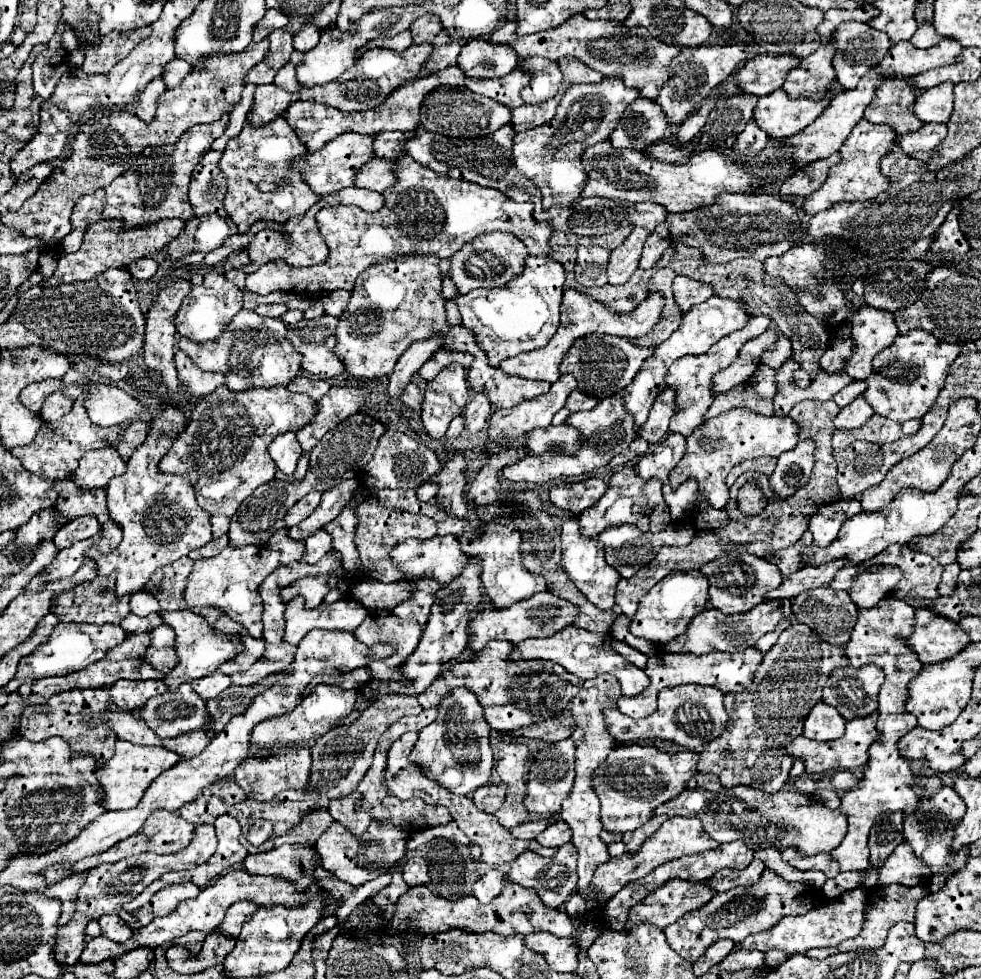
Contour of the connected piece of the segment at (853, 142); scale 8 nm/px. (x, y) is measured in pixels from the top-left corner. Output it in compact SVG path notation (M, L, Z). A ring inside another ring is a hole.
M862 119L852 129L852 133L844 141L844 145L840 147L842 161L830 169L826 183L818 191L814 191L812 195L806 197L804 211L810 215L816 215L834 203L840 203L840 201L870 201L870 199L878 197L880 193L884 193L890 187L890 179L886 175L882 175L880 159L888 151L892 151L894 143L896 143L896 133L892 127L872 125L866 119Z

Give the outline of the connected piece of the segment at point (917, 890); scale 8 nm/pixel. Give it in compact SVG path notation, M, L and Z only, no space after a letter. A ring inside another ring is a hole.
M888 885L888 887L874 887L868 891L868 909L866 909L866 921L862 927L862 933L854 939L854 941L846 941L838 947L830 947L830 949L810 949L806 955L812 959L824 959L832 953L838 951L854 951L854 949L878 949L884 945L886 941L886 933L892 925L896 925L899 921L914 923L917 903L926 897L928 887L926 885L918 885L918 887L902 887L902 885Z

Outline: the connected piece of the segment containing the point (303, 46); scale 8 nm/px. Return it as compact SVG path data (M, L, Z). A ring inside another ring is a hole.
M302 25L300 33L294 35L294 49L310 51L312 47L316 47L318 39L320 39L320 31L314 25Z

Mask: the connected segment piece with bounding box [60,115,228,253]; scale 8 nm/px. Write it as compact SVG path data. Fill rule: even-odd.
M224 115L218 121L212 121L210 125L194 125L180 137L176 145L144 149L142 155L126 173L116 177L110 185L94 191L92 195L84 195L78 199L78 203L72 209L74 229L64 237L60 249L64 253L76 253L76 249L82 243L82 233L86 231L86 227L102 219L120 219L128 229L140 225L152 225L160 219L182 219L182 221L192 219L194 211L188 201L190 175L198 165L198 161L202 159L202 155L210 151L212 141L224 133L226 125L228 125L228 115Z

